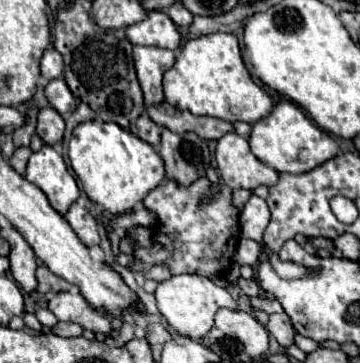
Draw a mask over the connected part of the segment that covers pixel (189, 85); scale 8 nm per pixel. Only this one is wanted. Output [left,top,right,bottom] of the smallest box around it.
[163,33,273,123]

